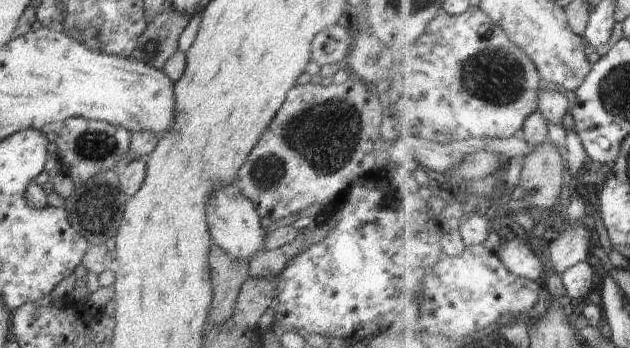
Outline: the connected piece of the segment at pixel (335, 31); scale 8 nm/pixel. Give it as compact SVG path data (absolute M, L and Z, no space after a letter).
M335 23L318 32L312 40L310 61L317 66L338 64L346 67L346 58L352 43L352 32Z

